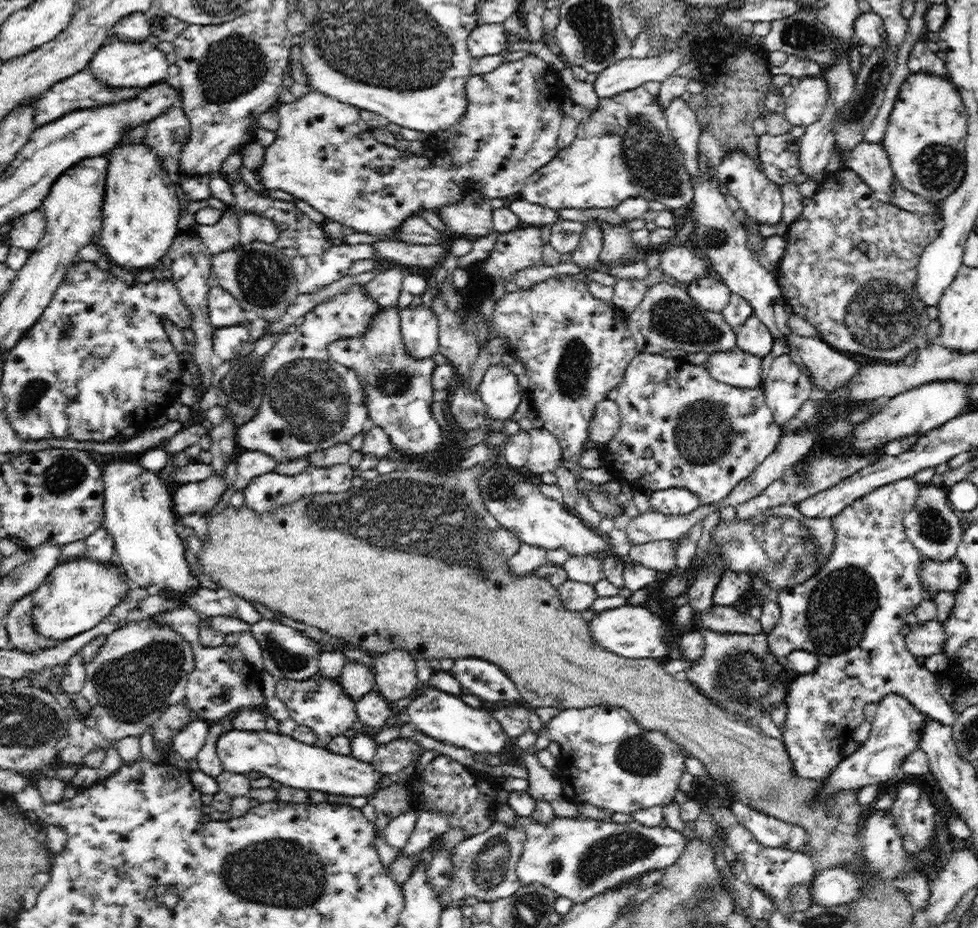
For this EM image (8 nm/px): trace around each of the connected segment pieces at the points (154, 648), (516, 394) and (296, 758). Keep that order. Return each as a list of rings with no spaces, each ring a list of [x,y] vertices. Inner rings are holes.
[[[159,613],[148,615],[140,622],[129,622],[108,635],[95,657],[85,665],[86,680],[81,694],[88,700],[95,715],[95,728],[108,742],[141,735],[168,706],[182,703],[186,696],[188,675],[194,670],[194,655],[190,643],[178,633],[158,623]]]
[[[499,362],[489,366],[478,393],[489,418],[510,421],[518,410],[522,390],[518,386],[517,376]]]
[[[232,729],[222,733],[216,742],[216,752],[224,771],[244,775],[250,772],[259,772],[284,786],[302,790],[319,790],[328,794],[340,794],[346,798],[351,796],[369,797],[380,789],[378,788],[378,782],[383,776],[372,767],[372,764],[362,762],[352,755],[334,754],[332,751],[318,747],[315,744],[310,746],[308,743],[300,742],[290,735],[282,735],[279,732],[272,733],[266,730],[246,732],[242,729]]]

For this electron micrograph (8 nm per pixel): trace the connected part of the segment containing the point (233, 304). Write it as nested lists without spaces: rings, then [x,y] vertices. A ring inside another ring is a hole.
[[[216,284],[210,290],[208,312],[213,327],[234,326],[237,323],[248,323],[244,318],[246,311],[236,298]]]

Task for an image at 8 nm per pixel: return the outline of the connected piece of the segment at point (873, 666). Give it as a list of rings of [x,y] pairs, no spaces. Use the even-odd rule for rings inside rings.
[[[913,477],[902,478],[896,482],[888,483],[877,490],[870,491],[869,494],[862,496],[859,500],[852,502],[846,506],[840,514],[833,518],[833,528],[836,534],[836,542],[834,542],[833,554],[829,560],[821,567],[818,574],[814,574],[812,578],[804,580],[802,584],[794,586],[792,589],[784,589],[778,591],[778,599],[776,603],[780,605],[780,618],[776,627],[767,634],[768,642],[770,642],[771,650],[778,656],[781,663],[785,663],[786,656],[792,654],[794,650],[807,650],[818,657],[818,666],[812,672],[799,674],[796,678],[788,678],[788,690],[786,690],[786,722],[784,728],[781,729],[782,741],[784,746],[790,751],[791,758],[795,763],[795,771],[804,778],[811,779],[826,779],[831,776],[831,773],[841,764],[842,756],[841,749],[846,743],[853,740],[852,732],[858,728],[864,720],[866,720],[863,707],[868,703],[877,703],[886,695],[904,695],[919,711],[922,711],[927,717],[936,719],[940,723],[953,726],[959,717],[958,713],[952,709],[952,703],[949,703],[937,689],[937,679],[934,678],[934,673],[928,671],[919,662],[905,645],[905,638],[900,635],[900,629],[906,625],[906,616],[926,598],[924,585],[920,582],[919,572],[921,566],[922,555],[916,550],[912,542],[909,541],[905,534],[903,520],[909,510],[912,510],[916,504],[917,495],[920,492],[921,485],[918,484]]]

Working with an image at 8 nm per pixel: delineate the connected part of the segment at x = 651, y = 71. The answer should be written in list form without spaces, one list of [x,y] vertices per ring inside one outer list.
[[[680,50],[662,52],[653,58],[628,58],[619,61],[598,74],[593,83],[595,94],[600,98],[608,98],[642,87],[647,82],[662,83],[682,66],[683,61]]]

